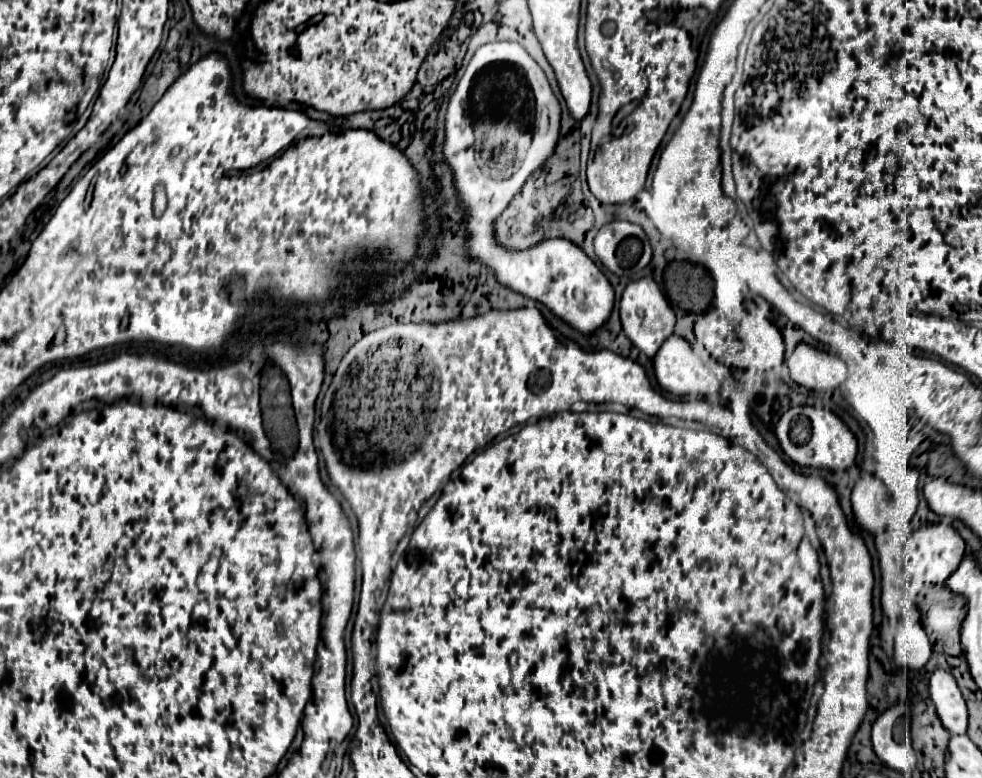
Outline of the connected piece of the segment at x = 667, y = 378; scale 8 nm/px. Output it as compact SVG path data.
M669 336L663 342L663 346L659 348L659 352L653 358L653 366L655 366L655 376L661 384L661 388L671 392L671 394L677 394L677 396L691 394L691 392L693 392L693 396L695 394L709 396L709 394L717 394L721 388L721 382L717 380L717 376L705 368L701 358L693 350L689 350L687 340L679 338L679 336Z

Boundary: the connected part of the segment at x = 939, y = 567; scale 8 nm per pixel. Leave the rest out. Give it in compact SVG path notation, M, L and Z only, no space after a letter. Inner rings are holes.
M947 522L917 528L909 538L911 568L915 578L943 584L965 556L965 542Z

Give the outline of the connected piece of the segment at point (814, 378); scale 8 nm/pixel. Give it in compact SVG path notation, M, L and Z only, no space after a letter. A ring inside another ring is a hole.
M799 344L789 358L791 378L807 390L833 390L847 378L847 366L841 358L823 350Z

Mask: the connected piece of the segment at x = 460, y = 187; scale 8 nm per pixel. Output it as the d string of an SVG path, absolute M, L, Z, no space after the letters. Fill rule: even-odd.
M487 42L477 48L453 96L449 98L445 112L443 156L453 170L455 190L461 202L461 210L465 212L467 256L475 262L485 264L501 286L527 298L539 300L557 318L567 322L577 332L589 336L609 320L615 296L613 286L605 274L579 246L569 240L555 238L539 242L529 250L513 252L493 242L495 218L509 206L511 198L521 190L529 174L541 168L553 154L559 138L559 118L561 106L551 92L543 70L527 54L527 50L517 42ZM535 106L547 108L545 130L541 130L537 120L533 126L533 116L537 116ZM497 126L521 126L521 130L529 132L533 128L529 150L525 152L521 166L513 172L507 166L503 168L503 156L499 156L501 150L497 150L499 140L491 138L489 134L491 130L497 130ZM503 172L509 176L503 176Z

